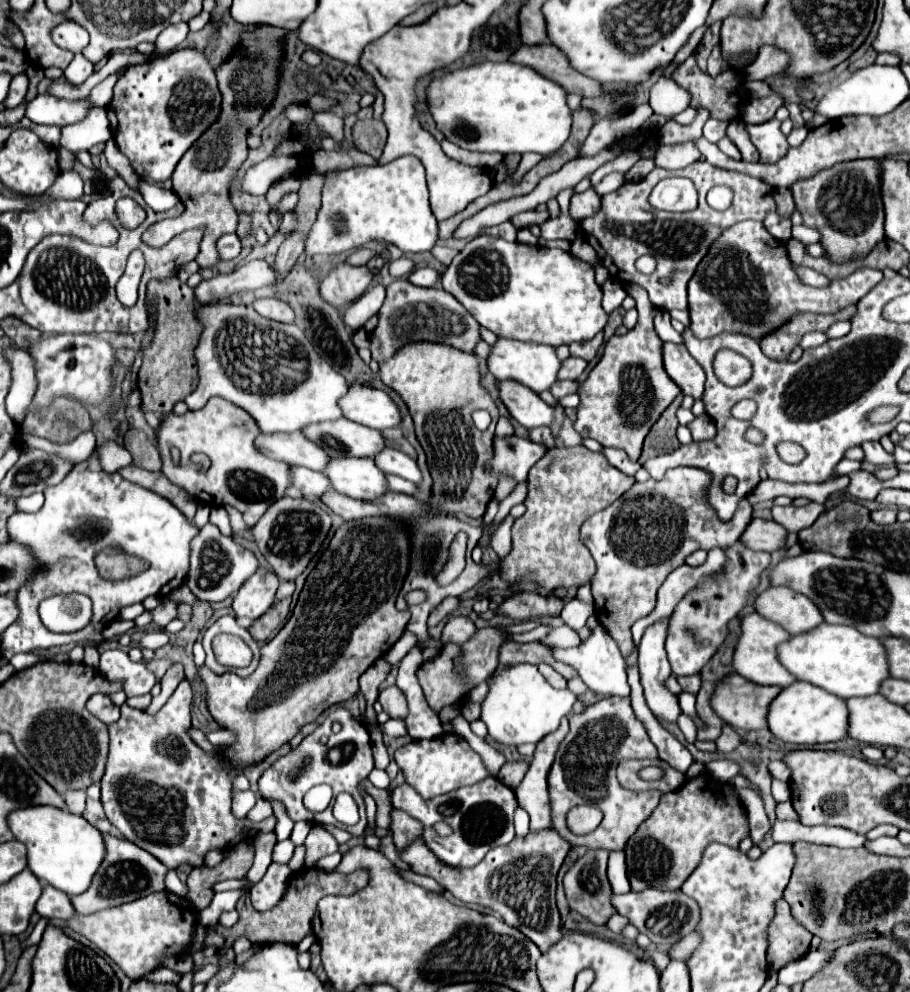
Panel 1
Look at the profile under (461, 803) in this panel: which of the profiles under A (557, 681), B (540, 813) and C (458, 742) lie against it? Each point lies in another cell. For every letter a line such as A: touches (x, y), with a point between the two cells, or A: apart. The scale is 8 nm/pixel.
A: apart
B: touches (515, 796)
C: touches (442, 793)

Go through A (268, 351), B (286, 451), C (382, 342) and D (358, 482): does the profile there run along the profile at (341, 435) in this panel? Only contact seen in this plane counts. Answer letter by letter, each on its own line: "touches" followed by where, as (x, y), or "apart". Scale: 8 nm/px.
A: touches (321, 422)
B: touches (315, 444)
C: apart
D: touches (351, 455)

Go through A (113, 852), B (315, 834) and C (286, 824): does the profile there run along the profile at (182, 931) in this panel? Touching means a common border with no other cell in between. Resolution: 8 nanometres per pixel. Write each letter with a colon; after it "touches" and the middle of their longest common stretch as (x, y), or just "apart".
A: touches (121, 904)
B: apart
C: apart

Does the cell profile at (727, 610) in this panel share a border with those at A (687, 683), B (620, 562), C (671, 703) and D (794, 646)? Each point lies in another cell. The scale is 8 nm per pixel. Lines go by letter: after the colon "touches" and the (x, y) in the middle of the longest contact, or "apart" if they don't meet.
A: touches (687, 675)
B: touches (730, 544)
C: touches (665, 648)
D: apart

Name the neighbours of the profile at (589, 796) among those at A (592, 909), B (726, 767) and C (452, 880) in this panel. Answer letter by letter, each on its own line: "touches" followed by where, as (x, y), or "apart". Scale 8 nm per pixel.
A: touches (599, 848)
B: apart
C: touches (561, 836)

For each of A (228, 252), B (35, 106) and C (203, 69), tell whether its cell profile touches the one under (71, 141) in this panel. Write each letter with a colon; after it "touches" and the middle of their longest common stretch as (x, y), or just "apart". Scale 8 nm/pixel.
A: apart
B: touches (79, 120)
C: touches (108, 122)

